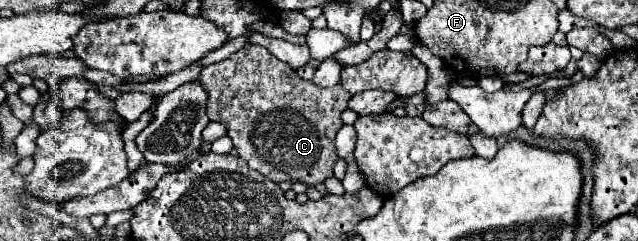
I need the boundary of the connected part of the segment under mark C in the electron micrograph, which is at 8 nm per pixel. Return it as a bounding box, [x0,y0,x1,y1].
[200,43,350,187]

